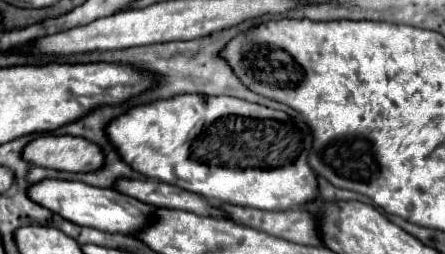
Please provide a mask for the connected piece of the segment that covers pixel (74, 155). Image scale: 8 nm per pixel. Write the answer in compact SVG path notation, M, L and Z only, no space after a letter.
M41 135L23 147L21 157L37 167L83 173L103 165L103 153L87 139L73 135Z

